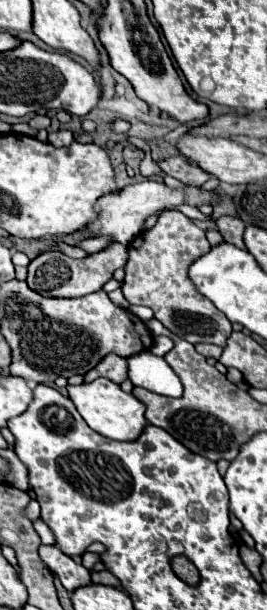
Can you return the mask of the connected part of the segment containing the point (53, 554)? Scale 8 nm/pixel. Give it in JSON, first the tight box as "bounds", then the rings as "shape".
{"bounds":[40,546,90,592],"shape":[[[40,546],[40,558],[44,560],[44,564],[52,570],[52,574],[56,574],[62,582],[62,586],[72,592],[78,586],[84,586],[86,582],[90,582],[90,574],[82,564],[76,564],[70,556],[66,556],[58,546]]]}

